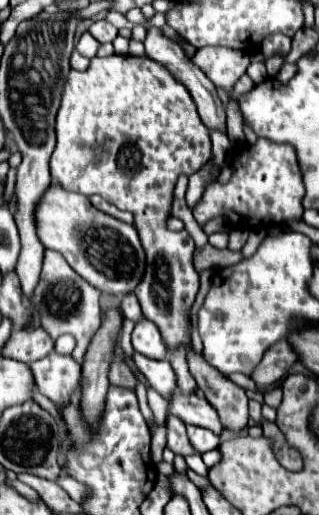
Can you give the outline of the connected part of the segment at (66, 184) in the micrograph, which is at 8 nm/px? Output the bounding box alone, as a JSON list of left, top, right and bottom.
[50,57,248,433]

